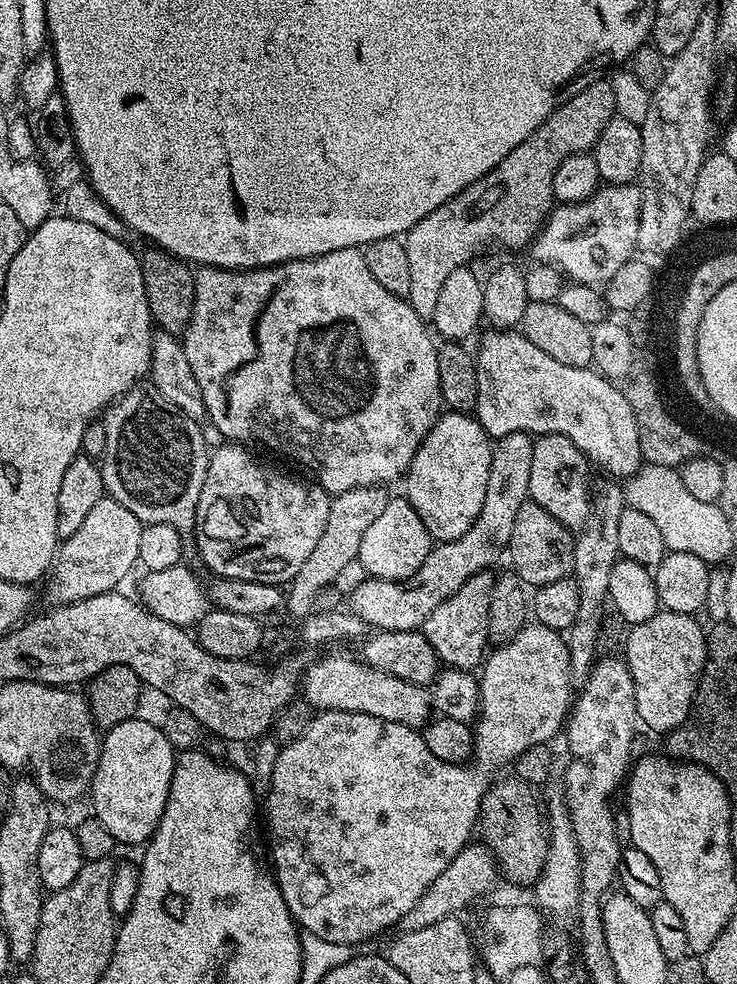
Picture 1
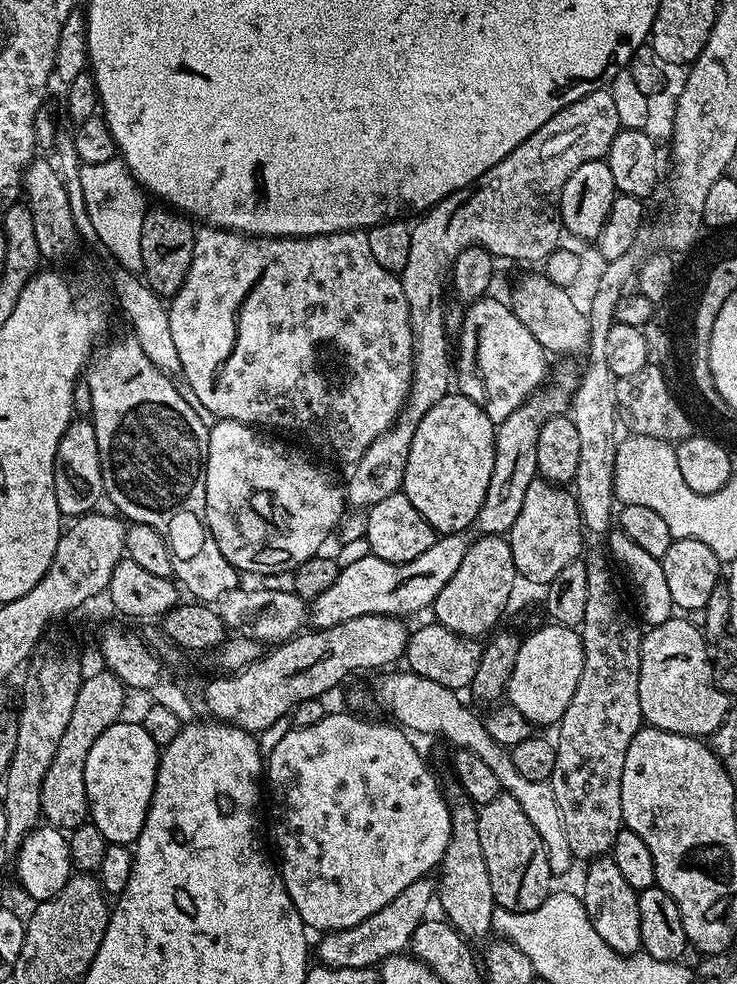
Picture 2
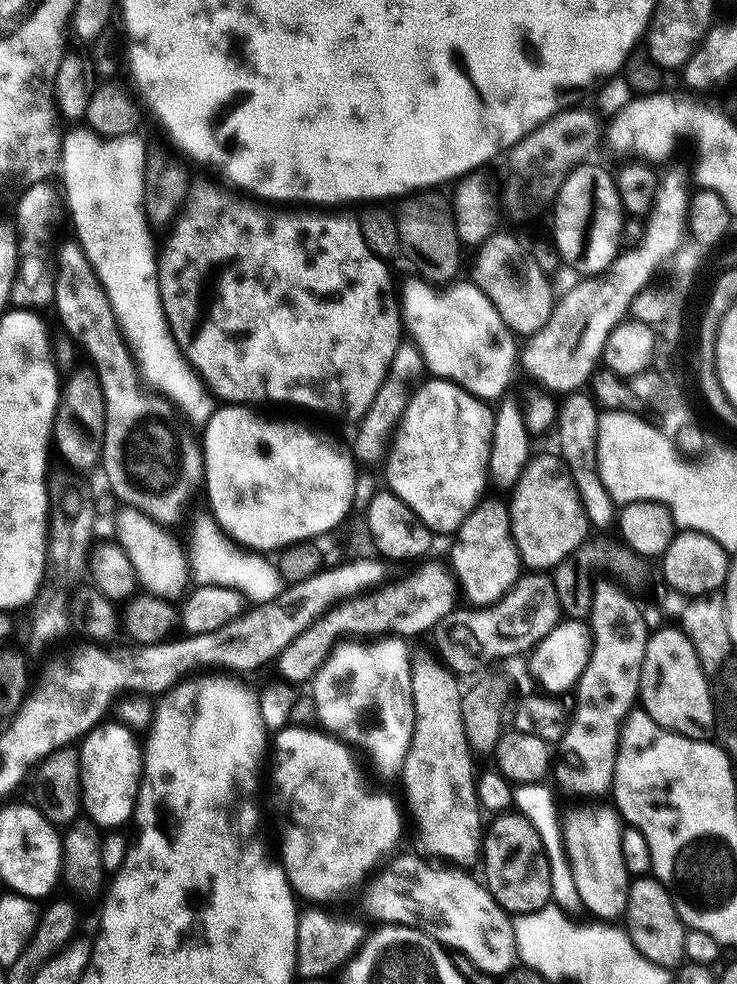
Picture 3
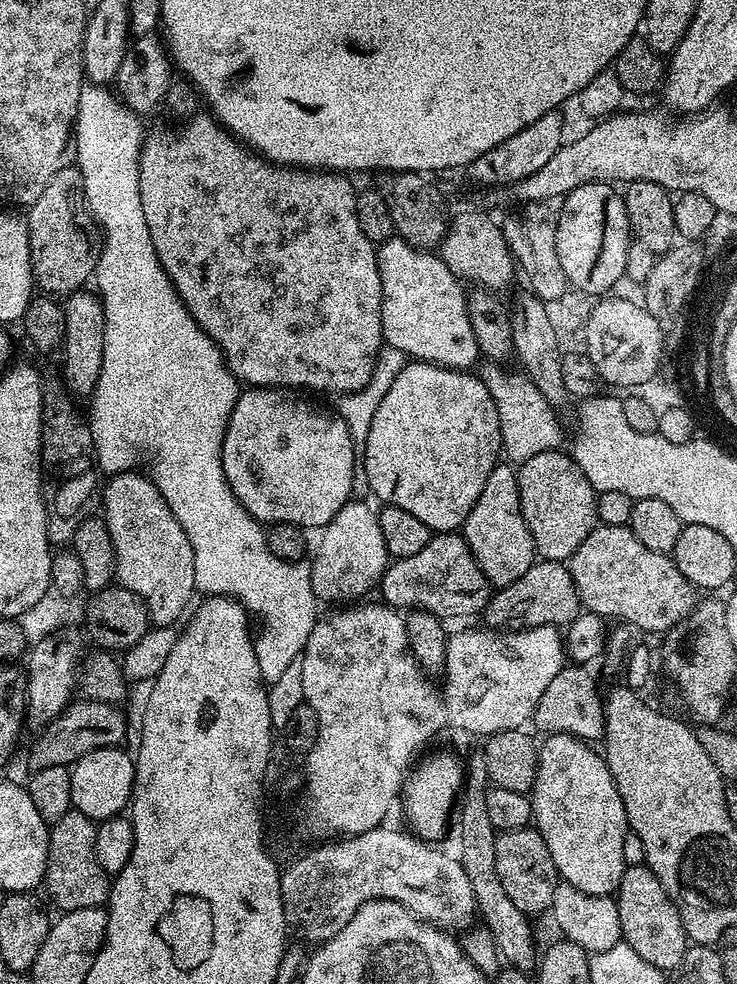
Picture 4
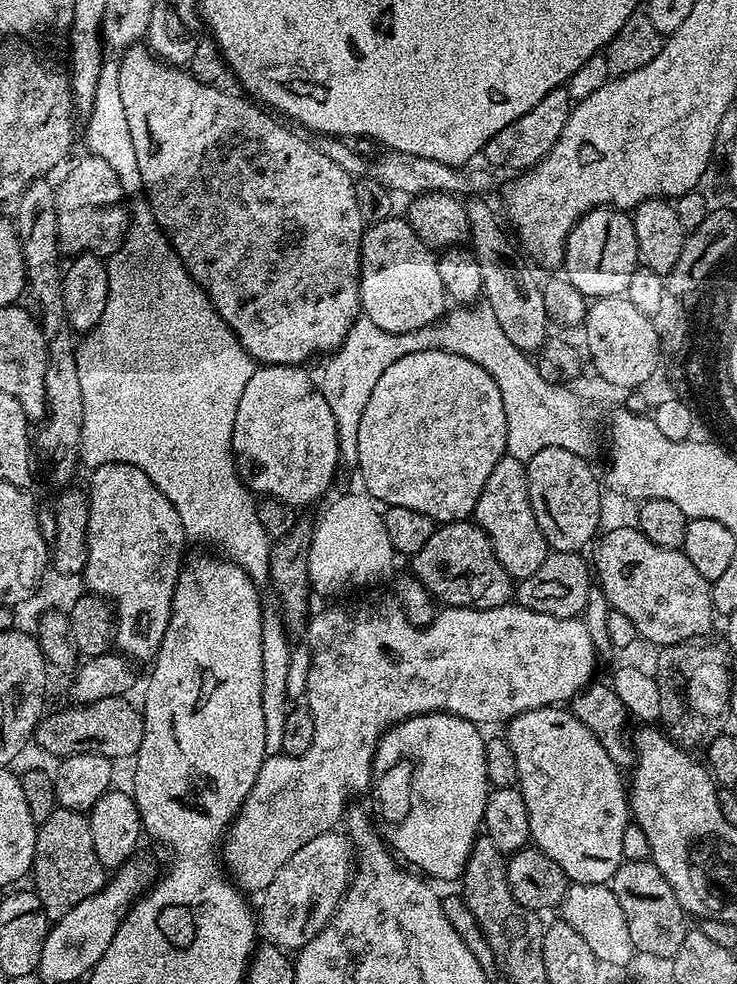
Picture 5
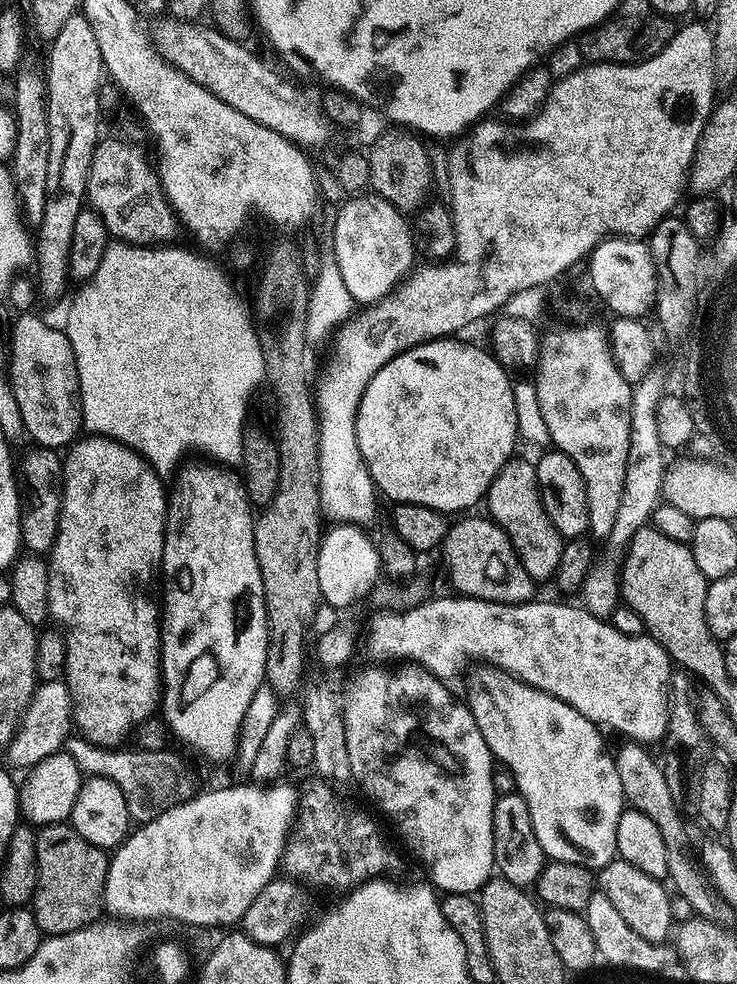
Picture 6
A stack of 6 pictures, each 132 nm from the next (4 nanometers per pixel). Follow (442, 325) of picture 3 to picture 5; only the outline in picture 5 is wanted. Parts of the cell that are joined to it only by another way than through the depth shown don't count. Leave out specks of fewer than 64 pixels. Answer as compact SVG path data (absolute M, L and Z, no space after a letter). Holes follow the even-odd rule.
M389 218L377 224L369 224L364 229L364 237L360 239L360 306L366 319L374 322L374 326L382 326L382 330L386 330L387 332L417 332L422 326L435 324L437 320L445 315L446 307L444 308L444 304L446 305L446 297L444 287L442 286L442 278L438 278L437 257L434 255L433 249L427 248L416 237L414 230L408 225L407 219L396 219Z

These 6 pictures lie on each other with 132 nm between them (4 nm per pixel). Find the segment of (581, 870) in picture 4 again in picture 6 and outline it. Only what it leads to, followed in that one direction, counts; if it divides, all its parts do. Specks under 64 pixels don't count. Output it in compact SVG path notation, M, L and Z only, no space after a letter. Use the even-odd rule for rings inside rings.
M491 666L477 669L466 695L468 709L474 714L474 722L478 722L478 730L482 730L482 738L486 738L486 746L493 757L516 779L516 791L530 806L530 822L534 822L534 834L545 857L549 861L581 864L589 870L605 868L617 859L618 818L626 810L616 761L610 748L608 752L604 745L605 733L594 722L578 714L574 706L514 678L510 673Z

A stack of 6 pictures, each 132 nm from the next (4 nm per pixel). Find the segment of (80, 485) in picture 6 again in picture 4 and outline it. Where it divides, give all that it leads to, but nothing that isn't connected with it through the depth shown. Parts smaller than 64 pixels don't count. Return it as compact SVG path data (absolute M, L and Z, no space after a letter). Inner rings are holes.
M129 470L111 477L108 485L103 485L104 513L102 519L108 528L112 539L112 545L116 551L116 574L115 579L119 587L138 594L148 607L148 618L156 626L172 626L176 619L184 612L192 592L197 591L196 579L194 578L194 550L190 546L190 538L186 538L186 530L174 518L166 498L152 483L147 475L139 476L139 471Z

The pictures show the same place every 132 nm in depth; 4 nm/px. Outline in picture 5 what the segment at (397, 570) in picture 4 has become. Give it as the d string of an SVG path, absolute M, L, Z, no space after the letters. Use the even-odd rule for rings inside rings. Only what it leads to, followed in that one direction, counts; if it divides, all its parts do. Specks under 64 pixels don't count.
M471 519L441 523L436 532L430 534L430 542L426 542L426 546L422 546L422 550L411 557L410 564L411 575L422 581L432 599L450 608L500 608L514 596L512 577L506 574L502 562L498 562L490 538Z

